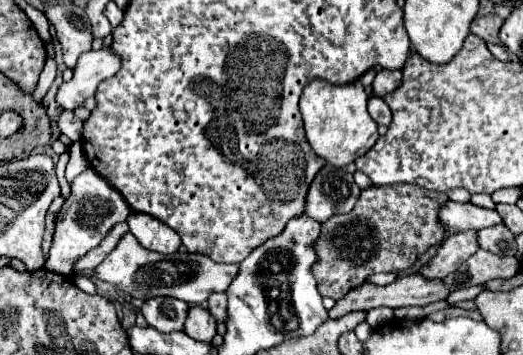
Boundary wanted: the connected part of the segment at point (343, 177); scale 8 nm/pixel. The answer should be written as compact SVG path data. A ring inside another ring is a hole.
M325 165L313 179L311 189L307 191L305 215L325 223L329 217L339 213L349 213L359 197L359 187L353 181L353 175L345 169Z

